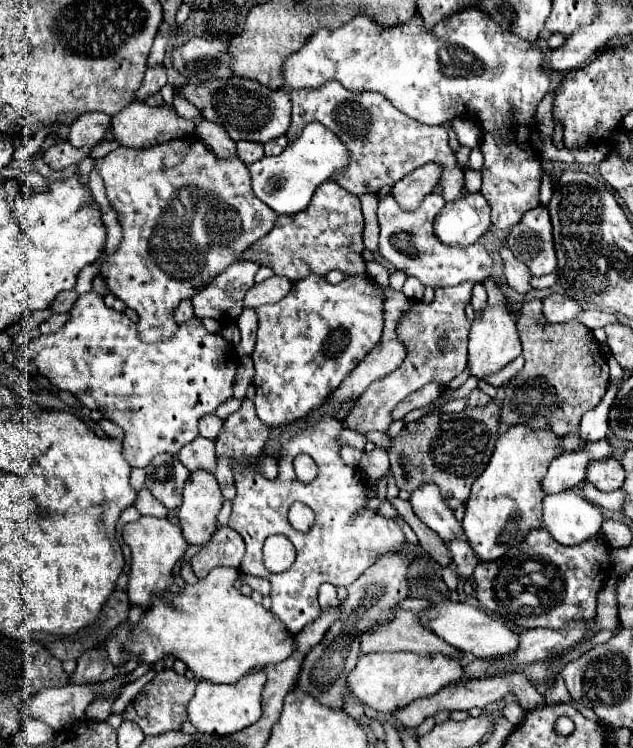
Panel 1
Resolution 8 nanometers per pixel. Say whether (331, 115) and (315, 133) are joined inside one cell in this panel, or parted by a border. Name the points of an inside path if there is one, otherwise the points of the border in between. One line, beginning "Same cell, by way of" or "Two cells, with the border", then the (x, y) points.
Two cells, with the border (297, 138), (302, 133), (306, 124), (315, 121), (324, 124), (328, 130), (331, 130), (339, 137)

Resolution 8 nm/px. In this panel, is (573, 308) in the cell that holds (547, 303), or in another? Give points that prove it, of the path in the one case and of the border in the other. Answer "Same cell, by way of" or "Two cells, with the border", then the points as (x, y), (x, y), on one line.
Same cell, by way of (560, 309)

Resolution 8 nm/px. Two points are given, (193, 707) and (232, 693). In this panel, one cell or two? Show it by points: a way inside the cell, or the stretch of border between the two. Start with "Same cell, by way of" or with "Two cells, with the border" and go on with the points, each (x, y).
Same cell, by way of (212, 702)

